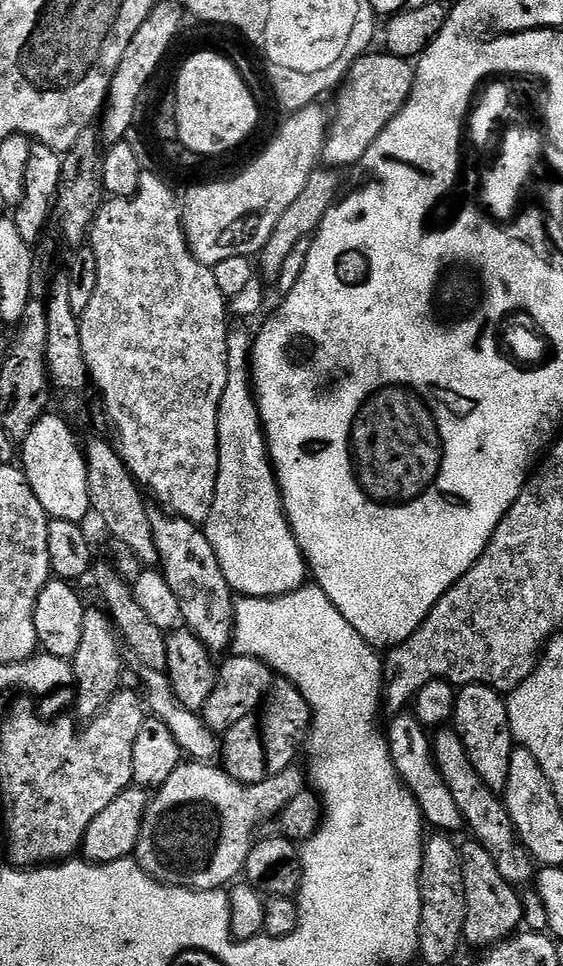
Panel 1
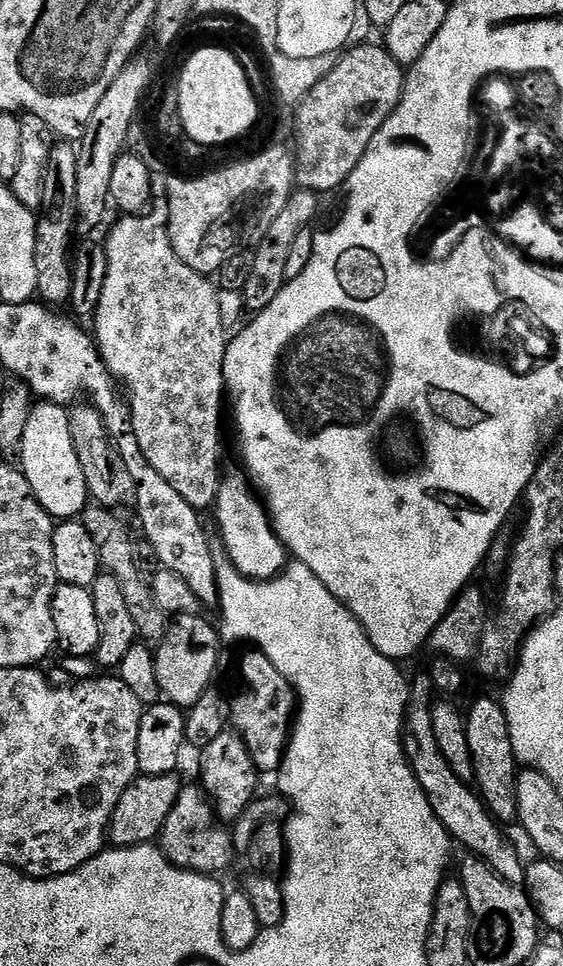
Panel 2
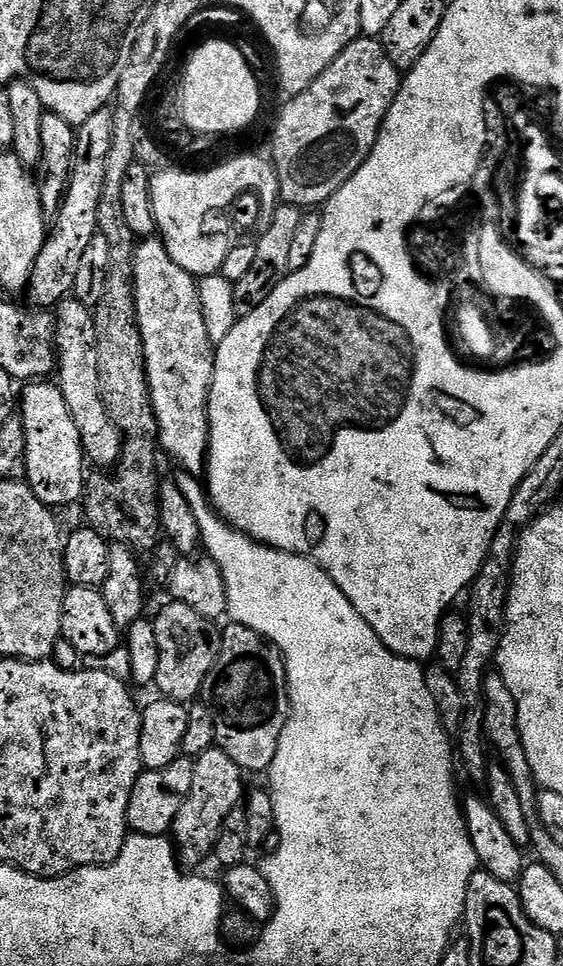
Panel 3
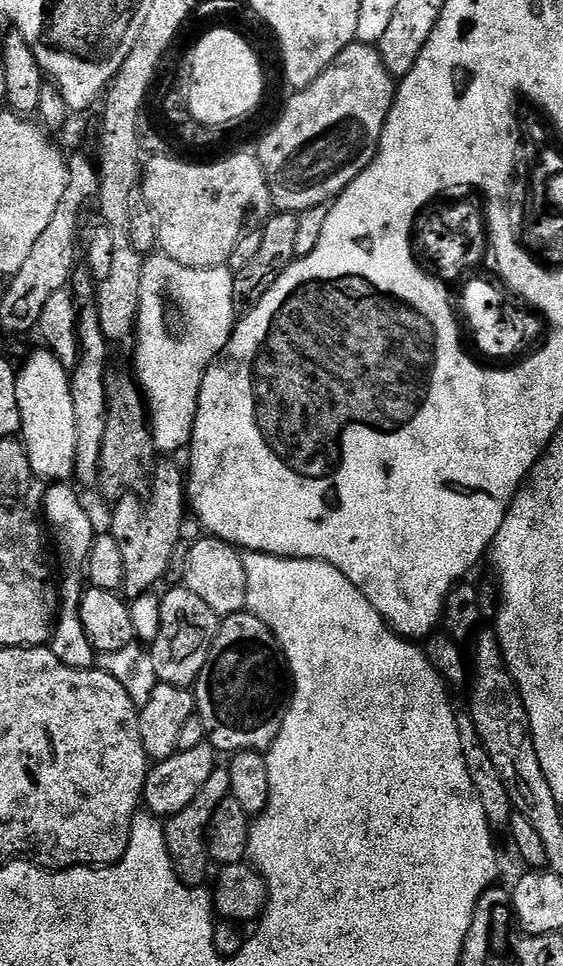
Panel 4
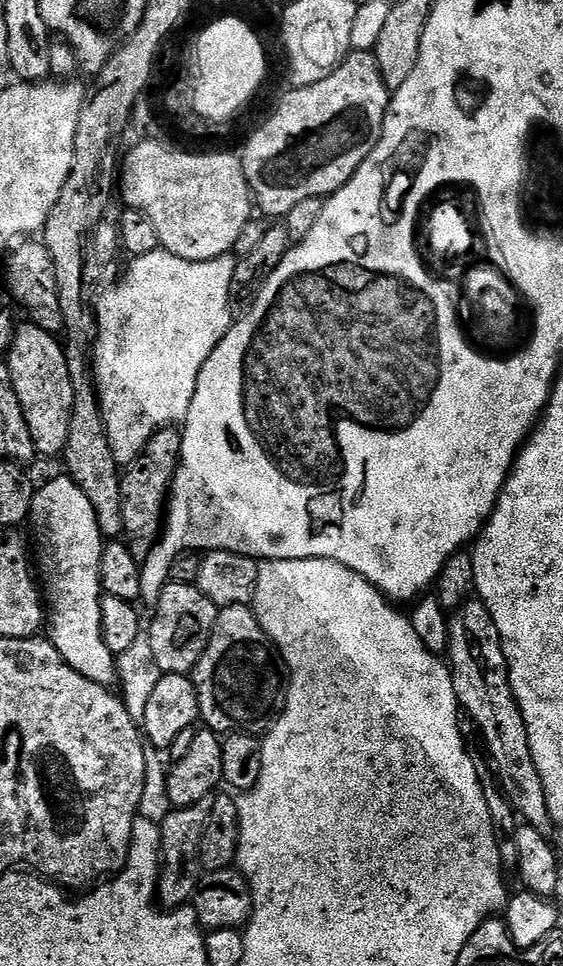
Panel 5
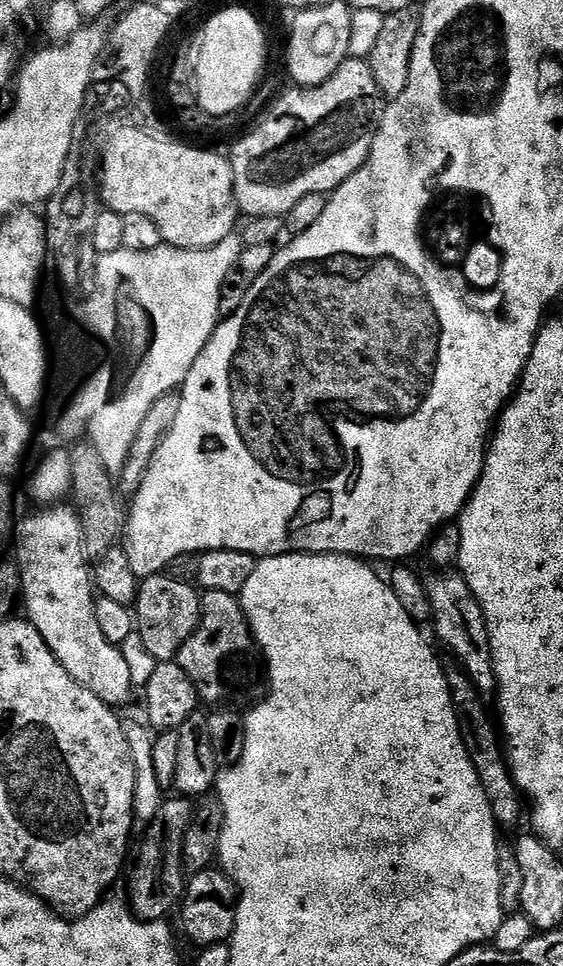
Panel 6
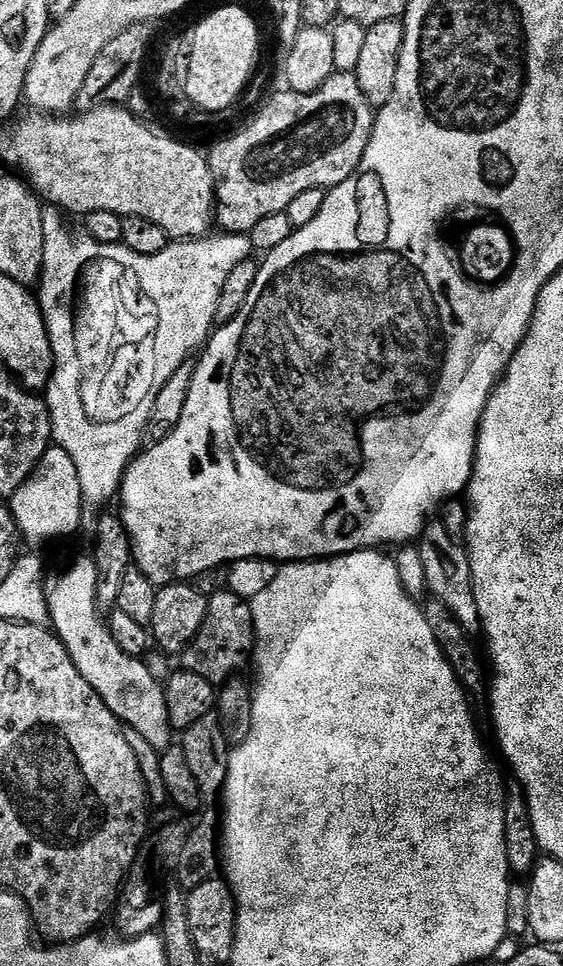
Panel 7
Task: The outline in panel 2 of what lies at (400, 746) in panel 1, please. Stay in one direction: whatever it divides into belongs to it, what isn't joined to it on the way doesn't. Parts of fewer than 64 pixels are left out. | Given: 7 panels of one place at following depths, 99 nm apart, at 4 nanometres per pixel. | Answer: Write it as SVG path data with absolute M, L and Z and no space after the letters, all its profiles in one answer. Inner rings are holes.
M420 672L415 679L411 679L403 730L404 752L408 764L418 778L419 785L422 786L435 816L442 822L453 841L459 847L464 846L467 853L487 862L503 881L523 887L526 866L513 844L504 836L503 827L489 814L479 793L476 793L475 789L465 781L460 780L442 757L438 742L435 741L430 717L435 692L433 679L426 672Z

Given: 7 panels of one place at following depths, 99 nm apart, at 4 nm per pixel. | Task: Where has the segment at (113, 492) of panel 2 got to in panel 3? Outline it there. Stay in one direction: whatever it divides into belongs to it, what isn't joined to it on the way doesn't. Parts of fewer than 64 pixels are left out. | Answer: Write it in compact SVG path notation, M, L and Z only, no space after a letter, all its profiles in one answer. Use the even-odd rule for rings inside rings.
M71 296L57 305L56 321L56 380L78 429L85 457L91 465L94 463L106 466L105 468L113 467L120 458L123 436L110 419L105 403L102 402L95 313L75 296Z

